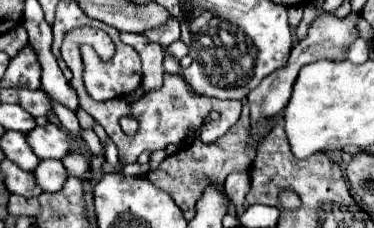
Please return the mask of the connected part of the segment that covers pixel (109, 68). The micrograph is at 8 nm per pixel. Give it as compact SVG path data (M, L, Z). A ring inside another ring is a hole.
M130 45L118 47L108 62L90 54L83 54L83 61L85 88L96 101L126 97L140 87L140 55Z

